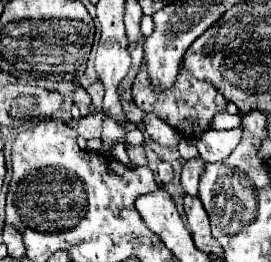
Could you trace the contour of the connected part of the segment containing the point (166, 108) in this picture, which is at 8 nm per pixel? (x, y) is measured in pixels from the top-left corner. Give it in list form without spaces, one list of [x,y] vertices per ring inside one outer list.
[[[143,68],[139,70],[139,74],[133,82],[133,100],[141,110],[159,116],[163,122],[167,122],[171,128],[183,132],[183,136],[191,138],[191,140],[197,140],[205,130],[209,130],[213,116],[217,112],[225,110],[225,102],[227,102],[211,84],[195,80],[185,70],[179,72],[175,84],[167,92],[153,92],[149,88],[149,80],[147,80],[147,74],[143,72]]]

